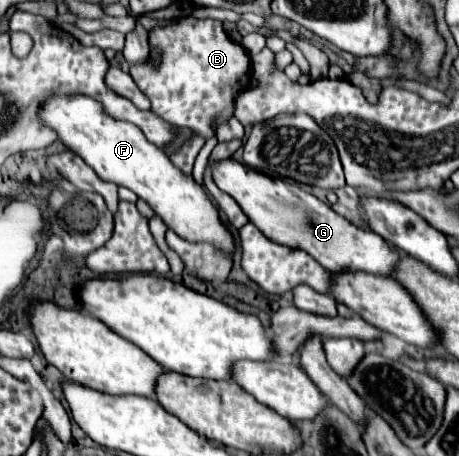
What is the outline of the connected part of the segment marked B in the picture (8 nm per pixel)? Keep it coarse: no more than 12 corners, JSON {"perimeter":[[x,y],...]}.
{"perimeter":[[218,20],[150,32],[162,64],[130,76],[152,112],[212,136],[250,82]]}

